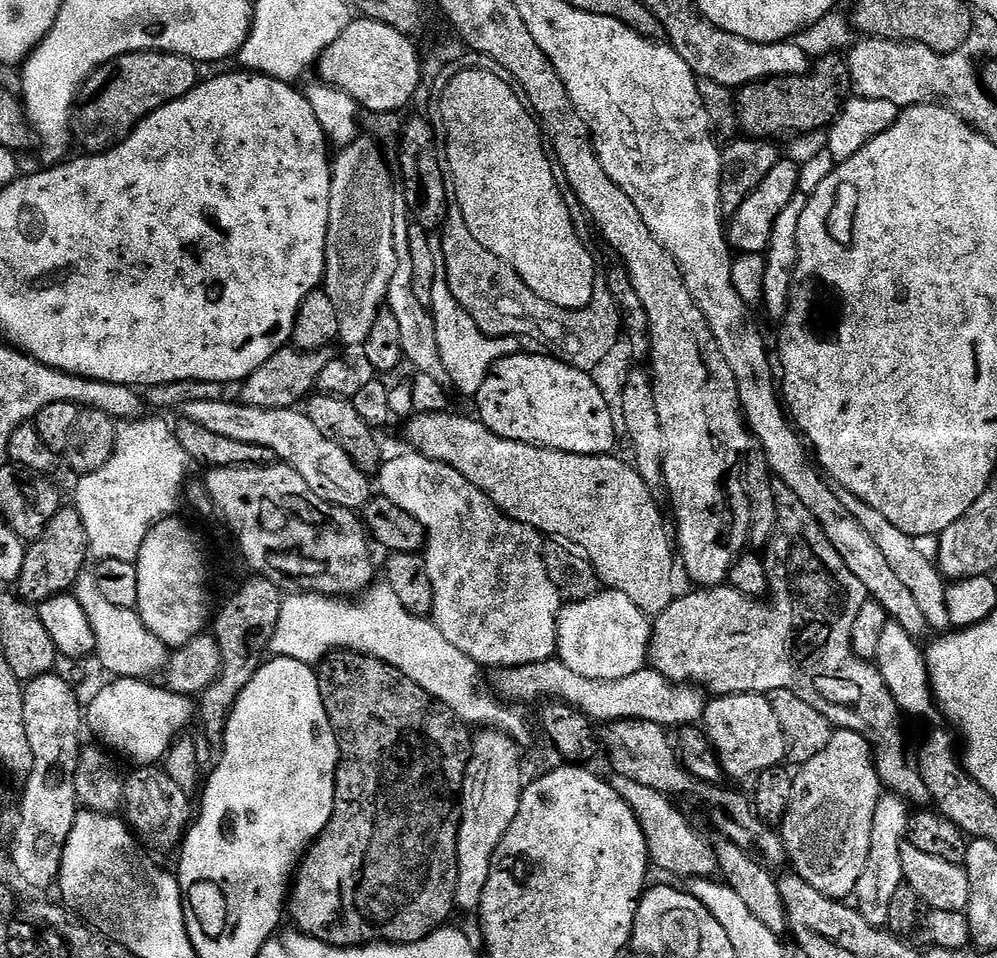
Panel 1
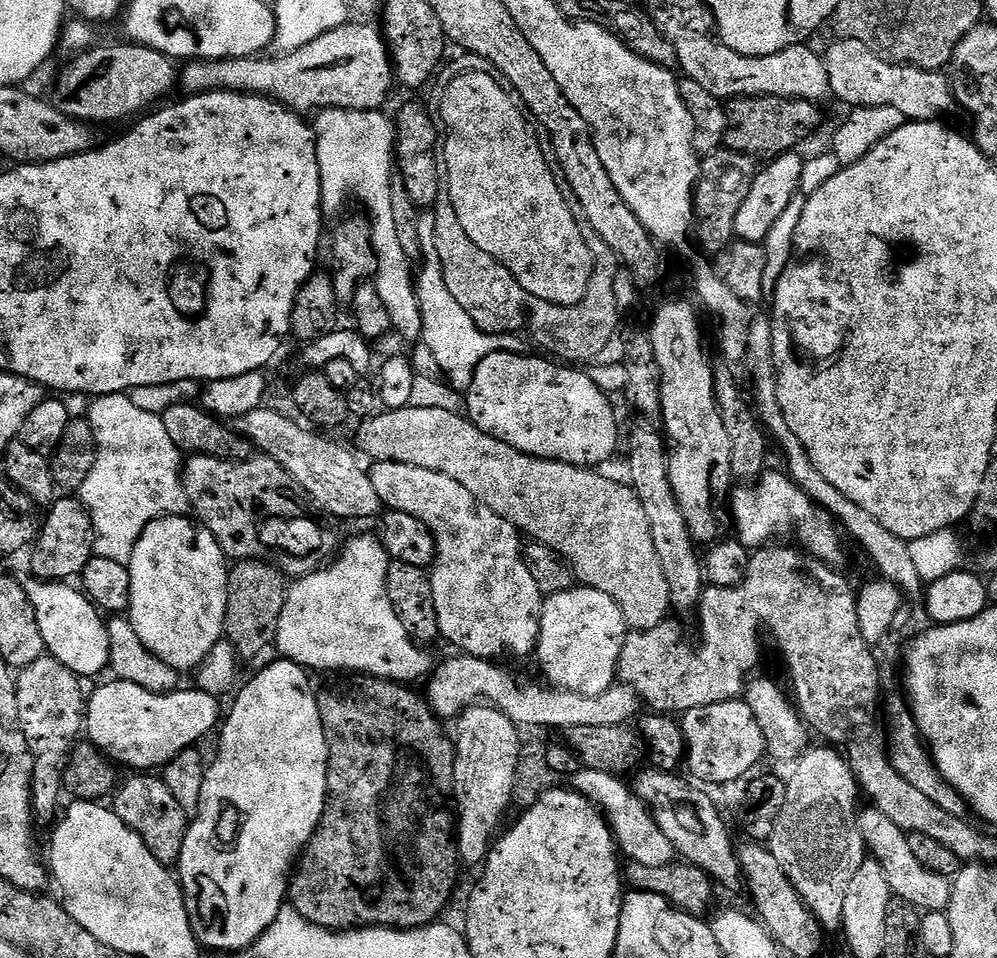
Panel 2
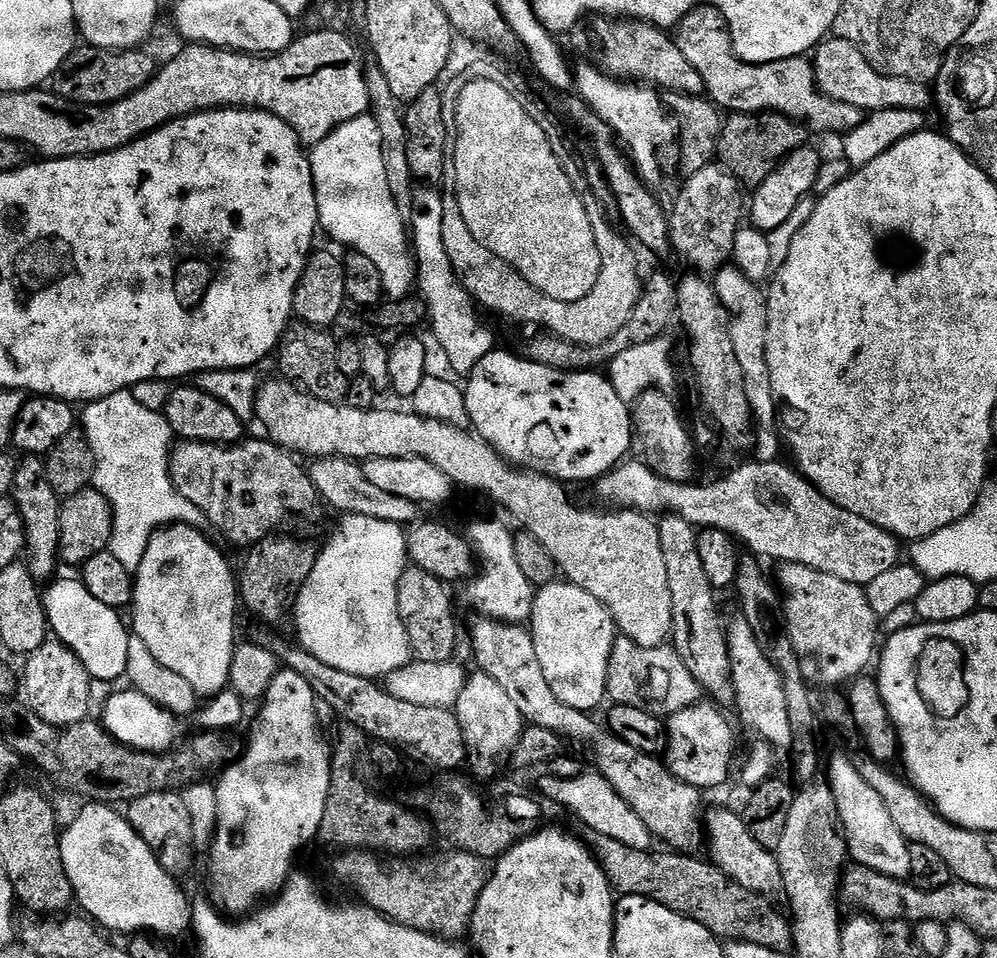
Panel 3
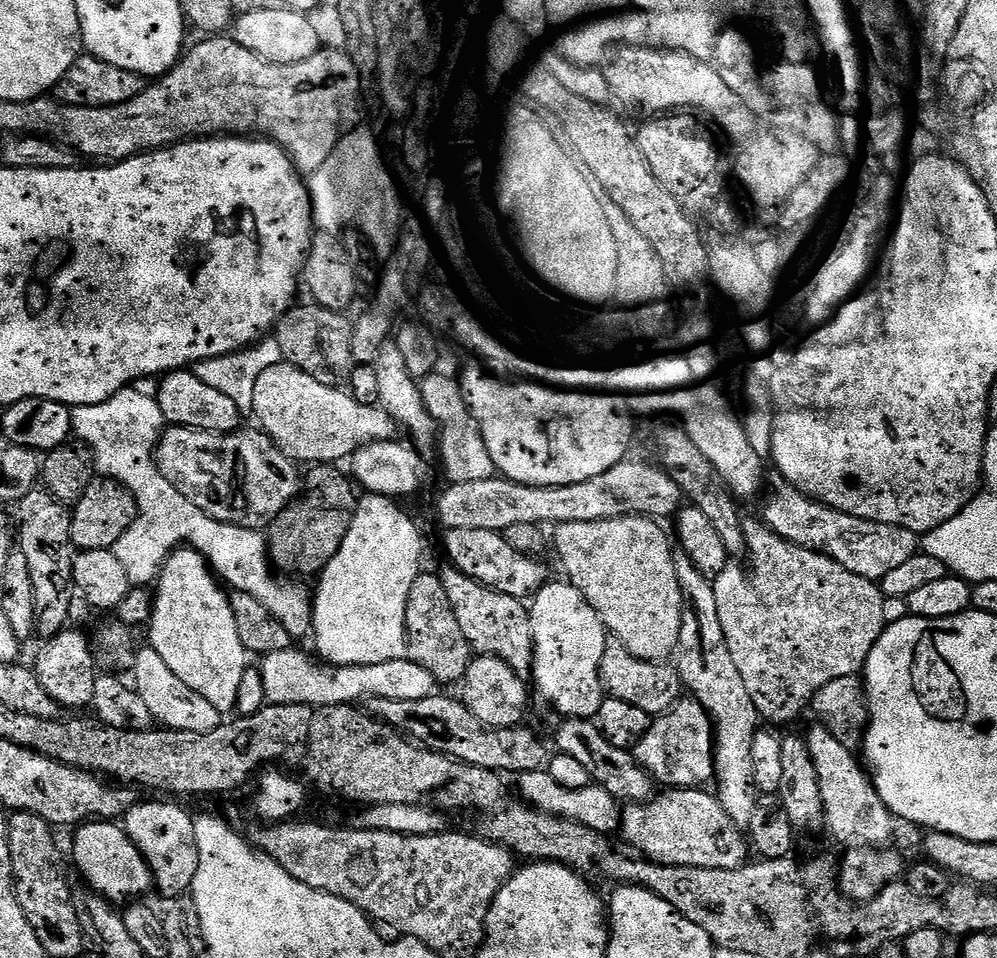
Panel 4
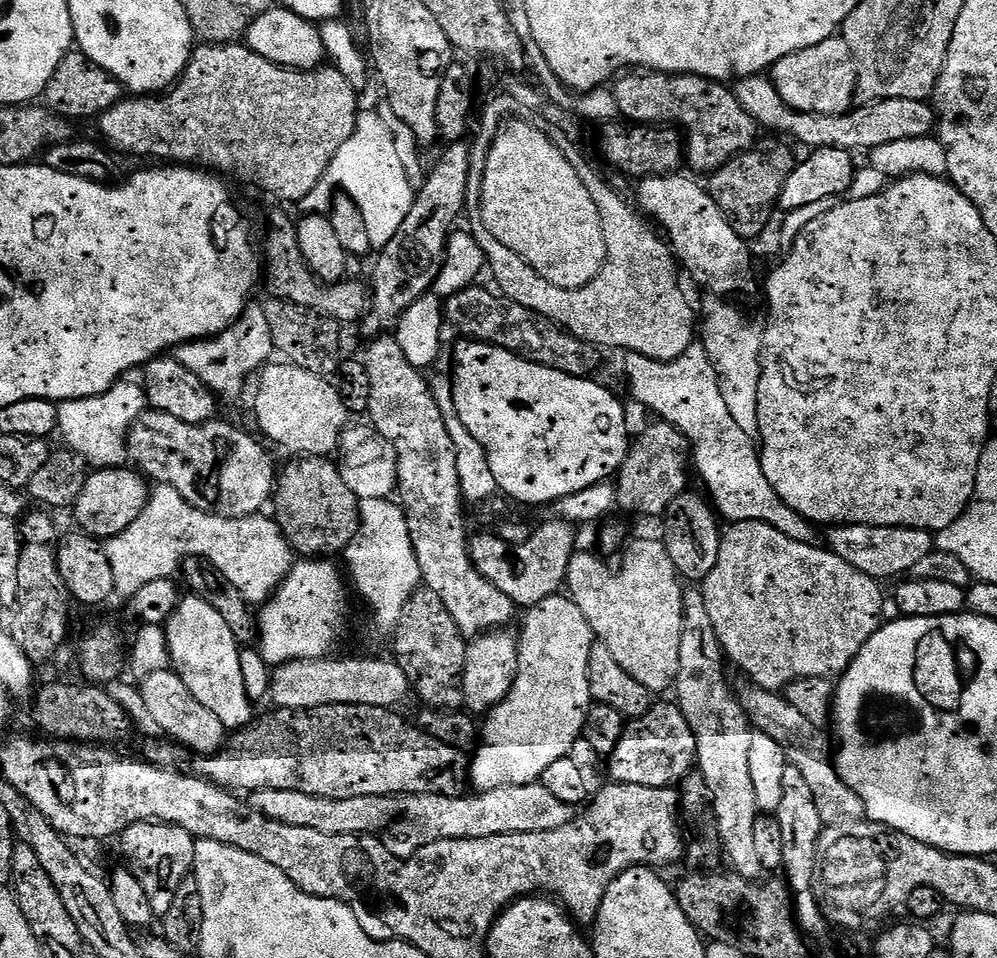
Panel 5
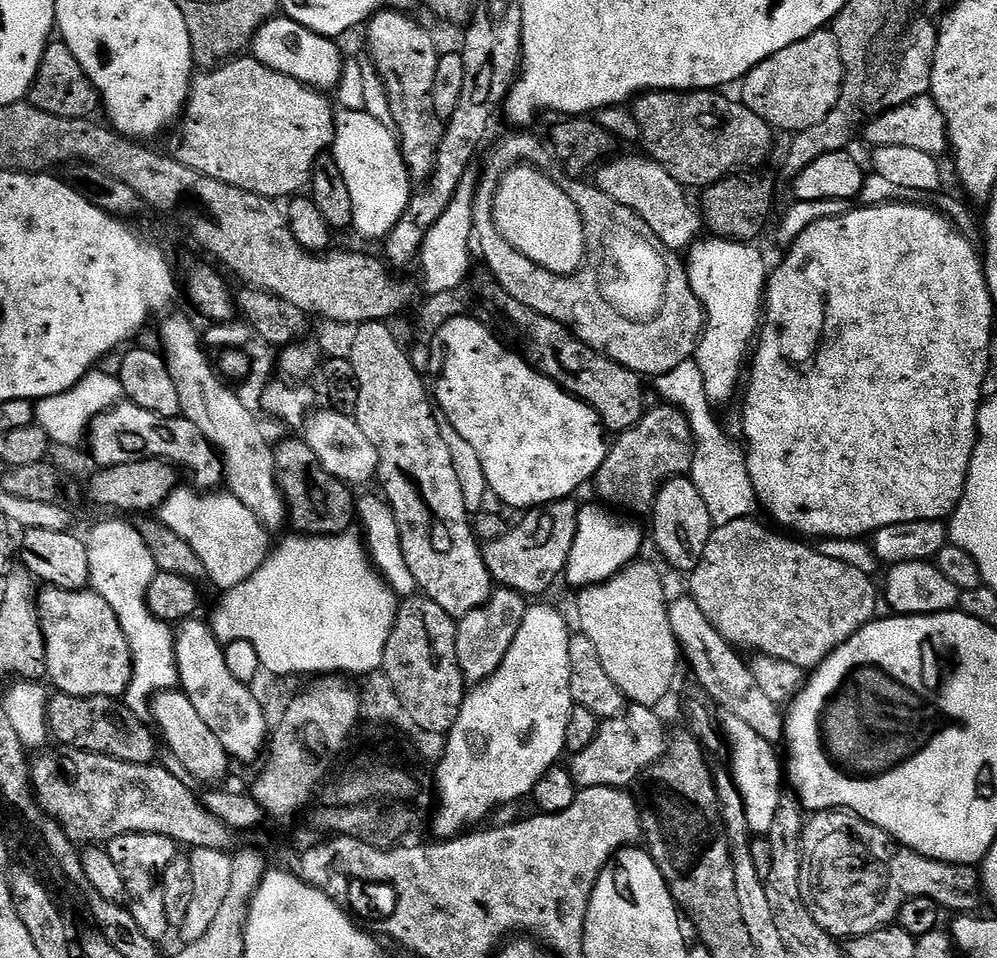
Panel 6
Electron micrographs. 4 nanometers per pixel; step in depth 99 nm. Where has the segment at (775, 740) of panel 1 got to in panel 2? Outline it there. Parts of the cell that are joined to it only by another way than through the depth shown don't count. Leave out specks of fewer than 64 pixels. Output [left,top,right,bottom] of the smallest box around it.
[682,698,768,785]

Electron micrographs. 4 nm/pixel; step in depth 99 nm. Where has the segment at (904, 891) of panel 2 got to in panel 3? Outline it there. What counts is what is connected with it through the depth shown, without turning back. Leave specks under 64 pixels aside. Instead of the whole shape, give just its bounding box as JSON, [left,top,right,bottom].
[826,756,911,880]

